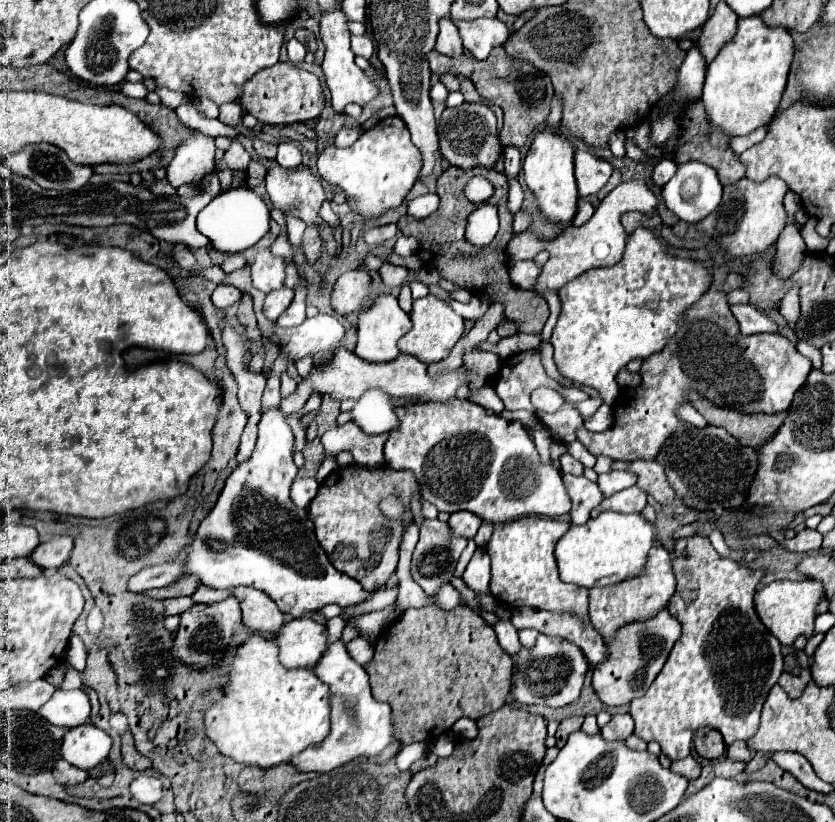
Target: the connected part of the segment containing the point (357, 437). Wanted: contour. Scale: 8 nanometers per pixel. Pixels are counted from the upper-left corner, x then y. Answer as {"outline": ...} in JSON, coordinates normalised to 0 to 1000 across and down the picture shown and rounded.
{"outline":[[[411,516],[387,528],[384,538],[389,543],[390,555],[404,555],[411,547],[418,547],[425,557],[425,564],[435,569],[456,569],[461,564],[459,540],[466,528],[459,530],[437,530],[428,516]]]}

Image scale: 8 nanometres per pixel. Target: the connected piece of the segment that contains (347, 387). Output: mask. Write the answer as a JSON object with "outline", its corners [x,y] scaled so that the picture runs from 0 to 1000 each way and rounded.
{"outline":[[[406,421],[401,426],[399,436],[392,443],[375,445],[370,457],[363,460],[356,467],[356,474],[351,479],[346,479],[344,484],[339,484],[337,499],[339,501],[356,501],[356,499],[360,499],[363,491],[368,489],[368,484],[372,479],[377,479],[377,477],[394,479],[399,487],[411,489],[416,484],[430,487],[430,482],[435,482],[440,474],[447,474],[447,472],[454,472],[454,474],[459,474],[463,479],[471,479],[471,482],[497,482],[502,489],[523,489],[523,487],[533,489],[533,487],[545,484],[545,477],[547,477],[552,462],[557,462],[557,465],[564,462],[562,450],[554,448],[552,455],[550,455],[550,450],[545,450],[540,455],[531,455],[523,462],[519,462],[511,455],[511,445],[504,438],[499,438],[497,433],[478,431],[478,438],[471,438],[471,443],[440,443],[440,438],[430,438],[430,433],[425,433],[416,423]]]}

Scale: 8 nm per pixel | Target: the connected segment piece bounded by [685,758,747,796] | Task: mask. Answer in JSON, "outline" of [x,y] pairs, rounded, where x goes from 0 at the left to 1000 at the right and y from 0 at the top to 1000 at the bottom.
{"outline":[[[861,922],[861,925],[851,925],[842,932],[842,939],[835,949],[825,951],[825,959],[820,964],[820,968],[828,968],[832,966],[835,961],[840,961],[842,956],[847,956],[854,946],[878,946],[883,942],[887,942],[892,937],[892,927],[880,927],[880,925],[873,925],[873,922]]]}

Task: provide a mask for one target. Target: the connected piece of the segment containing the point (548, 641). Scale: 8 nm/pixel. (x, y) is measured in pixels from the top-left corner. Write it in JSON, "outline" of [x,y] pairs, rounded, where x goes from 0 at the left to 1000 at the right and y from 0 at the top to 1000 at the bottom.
{"outline":[[[646,771],[636,788],[624,786],[622,798],[614,798],[614,832],[612,835],[614,835],[617,854],[624,859],[634,859],[634,856],[648,856],[657,861],[679,859],[693,849],[701,820],[703,820],[703,803],[689,783],[679,779],[669,781],[669,776],[665,774]]]}

